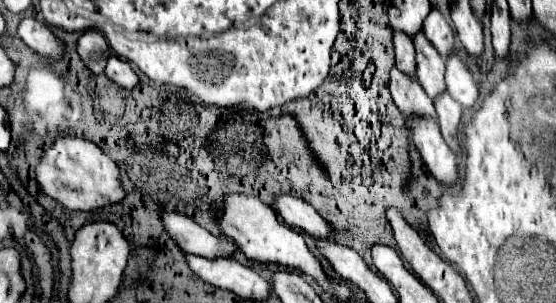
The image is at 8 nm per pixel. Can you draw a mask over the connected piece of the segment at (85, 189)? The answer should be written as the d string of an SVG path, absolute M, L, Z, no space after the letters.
M71 135L55 139L53 147L49 147L41 157L35 177L47 195L73 211L91 211L125 199L119 165L97 143Z

